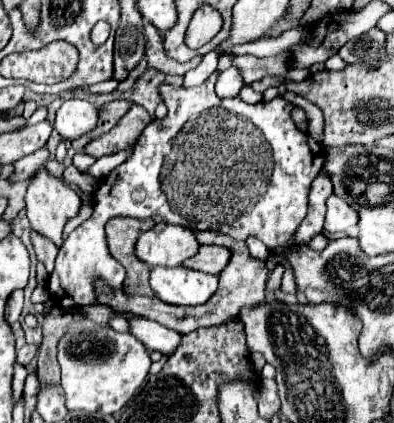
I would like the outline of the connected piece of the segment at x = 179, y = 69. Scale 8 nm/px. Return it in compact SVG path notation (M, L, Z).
M146 22L144 32L146 32L146 60L148 60L150 68L156 68L164 74L184 76L188 70L196 68L201 62L201 57L193 58L186 64L178 64L176 60L170 60L170 56L166 56L166 52L162 52L162 34L158 32L158 28L154 28L154 24Z

